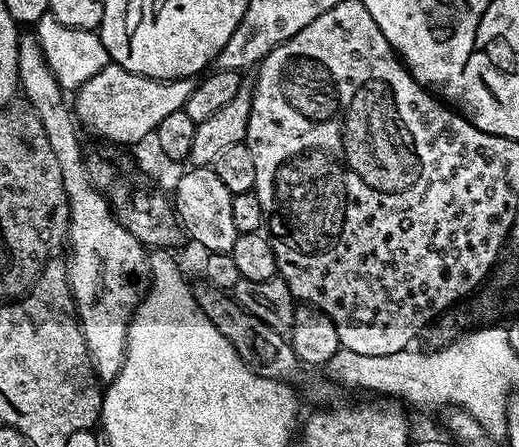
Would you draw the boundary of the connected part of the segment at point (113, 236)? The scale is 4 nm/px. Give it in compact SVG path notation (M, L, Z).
M26 30L18 38L18 82L25 103L34 109L35 114L44 122L44 134L48 134L48 142L52 146L52 154L56 154L56 162L60 162L60 178L64 178L64 190L70 203L70 227L68 229L68 271L70 273L70 289L74 295L74 308L78 311L78 324L82 327L84 342L88 346L90 361L99 381L115 380L122 369L126 357L126 339L128 326L138 308L138 303L145 296L150 279L150 261L147 249L122 225L118 219L107 193L95 184L90 177L88 159L82 154L82 140L78 137L80 125L72 111L71 105L62 101L64 90L58 85L58 79L52 74L48 62L44 58L44 50L40 46L37 35Z

